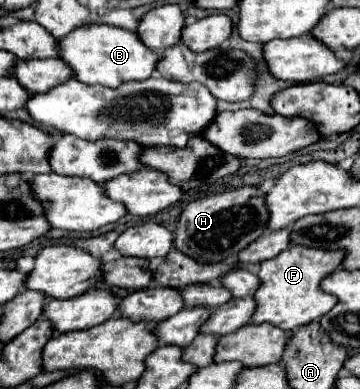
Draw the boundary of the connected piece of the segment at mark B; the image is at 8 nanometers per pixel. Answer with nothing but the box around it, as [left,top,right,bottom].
[58,25,158,87]

